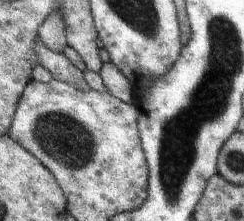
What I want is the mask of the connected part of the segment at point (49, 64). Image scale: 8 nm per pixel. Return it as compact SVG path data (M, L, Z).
M40 39L36 42L35 50L39 59L39 65L48 69L54 79L65 81L84 91L90 89L83 73L63 53L61 54L47 48Z

